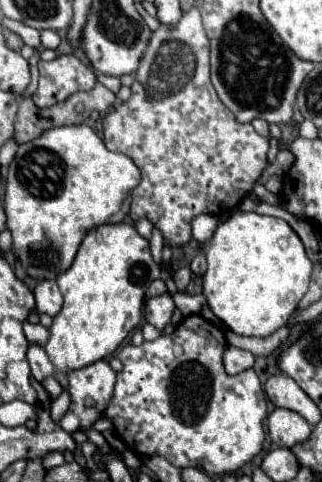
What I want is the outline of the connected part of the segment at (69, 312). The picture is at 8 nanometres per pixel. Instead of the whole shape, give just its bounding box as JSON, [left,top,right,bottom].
[44,223,164,373]

